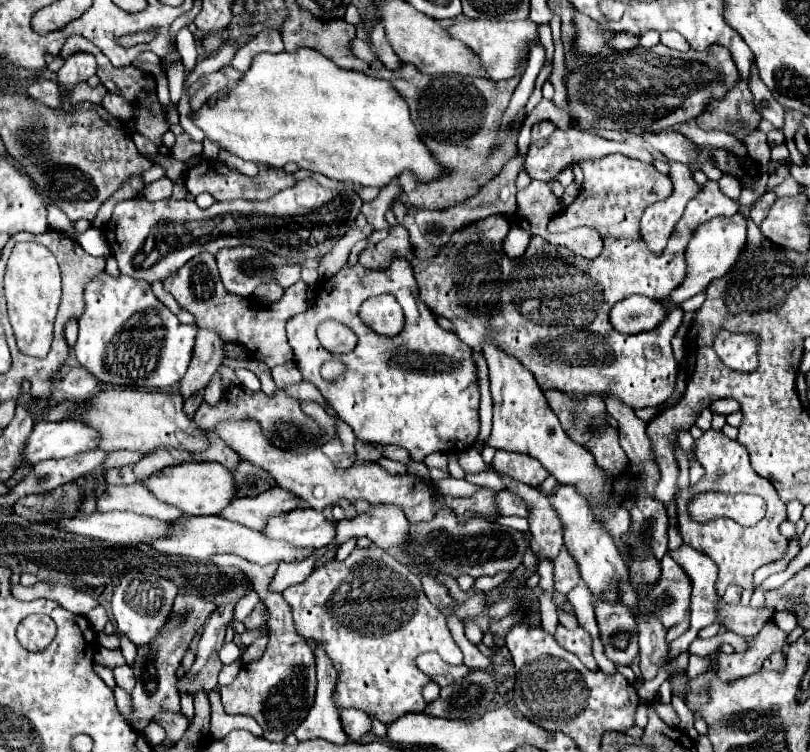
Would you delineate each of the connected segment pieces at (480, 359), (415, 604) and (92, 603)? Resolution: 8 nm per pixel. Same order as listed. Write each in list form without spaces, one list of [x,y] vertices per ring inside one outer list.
[[[472,351],[472,358],[478,368],[480,384],[480,432],[476,440],[475,448],[481,452],[484,448],[483,443],[488,439],[492,430],[492,398],[490,392],[490,382],[488,377],[488,367],[482,354]]]
[[[354,550],[344,562],[330,560],[328,566],[314,570],[304,582],[286,588],[282,596],[292,608],[298,634],[306,640],[320,640],[328,658],[334,662],[338,672],[334,702],[338,708],[356,706],[384,724],[394,722],[400,714],[422,710],[426,706],[422,686],[430,682],[430,678],[416,668],[414,660],[418,654],[438,652],[444,662],[462,664],[462,650],[446,628],[446,616],[428,602],[420,578],[386,550]]]
[[[37,582],[34,586],[24,587],[21,584],[10,586],[12,595],[23,601],[32,601],[38,598],[52,598],[58,604],[62,604],[66,610],[74,614],[86,616],[90,610],[98,606],[96,600],[92,600],[88,594],[82,594],[70,586],[60,586],[47,582]]]

